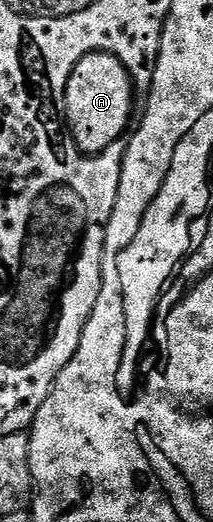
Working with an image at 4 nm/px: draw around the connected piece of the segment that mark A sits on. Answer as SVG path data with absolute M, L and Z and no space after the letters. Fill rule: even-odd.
M91 52L75 65L64 98L65 117L75 145L82 153L96 156L125 136L136 92L131 75L117 56L108 52Z

